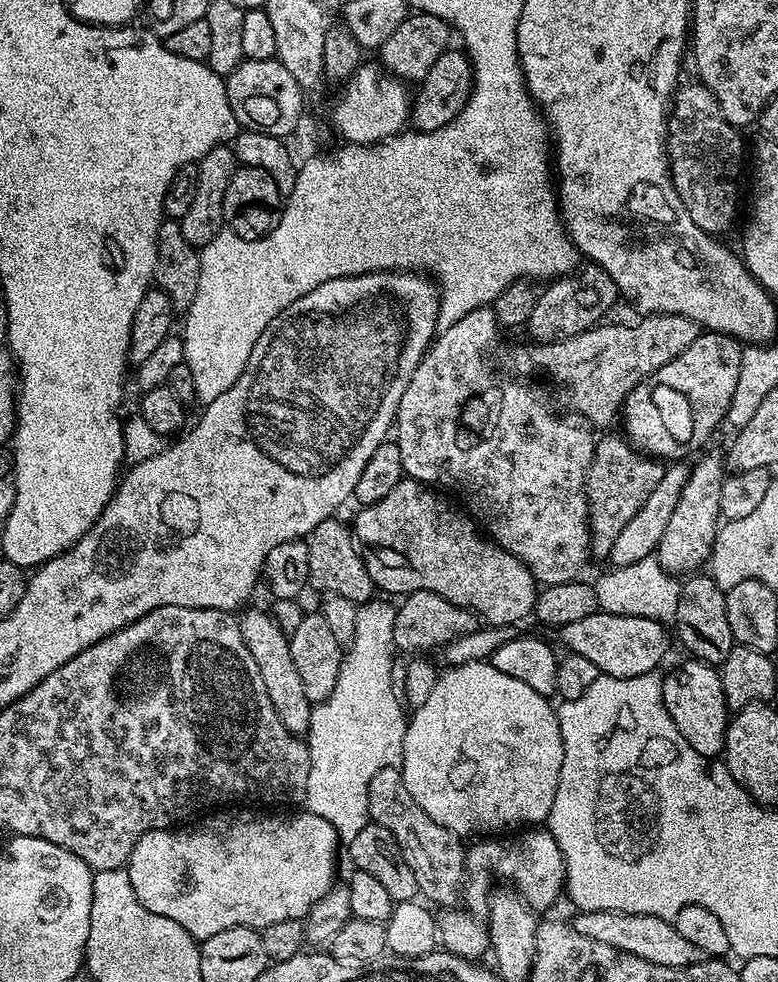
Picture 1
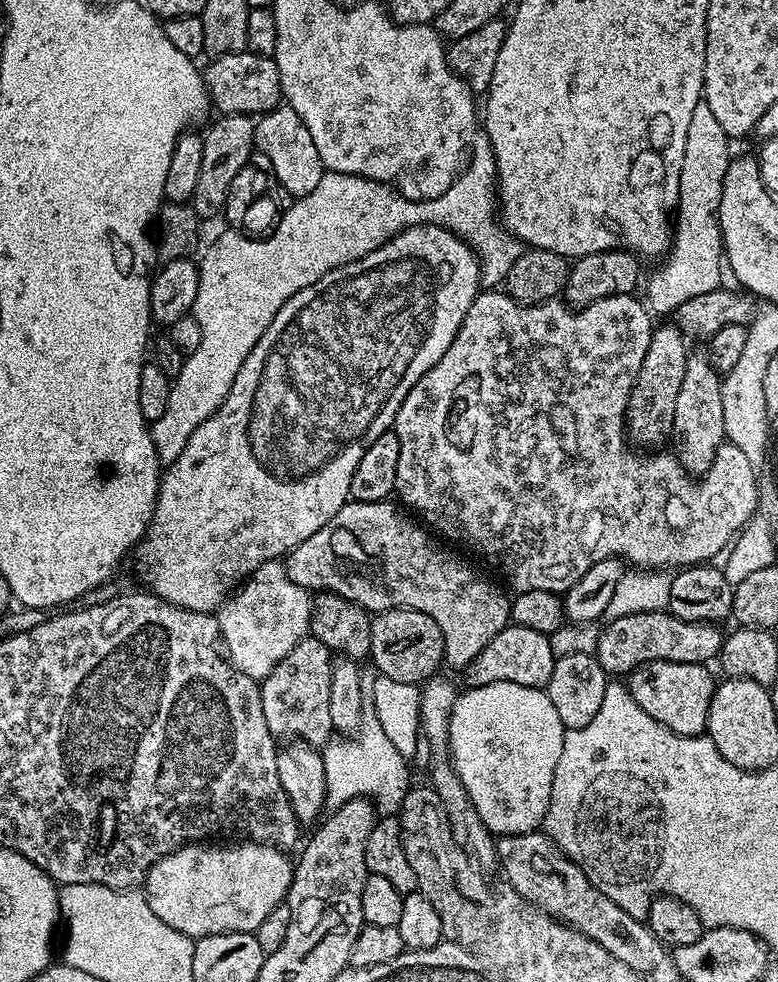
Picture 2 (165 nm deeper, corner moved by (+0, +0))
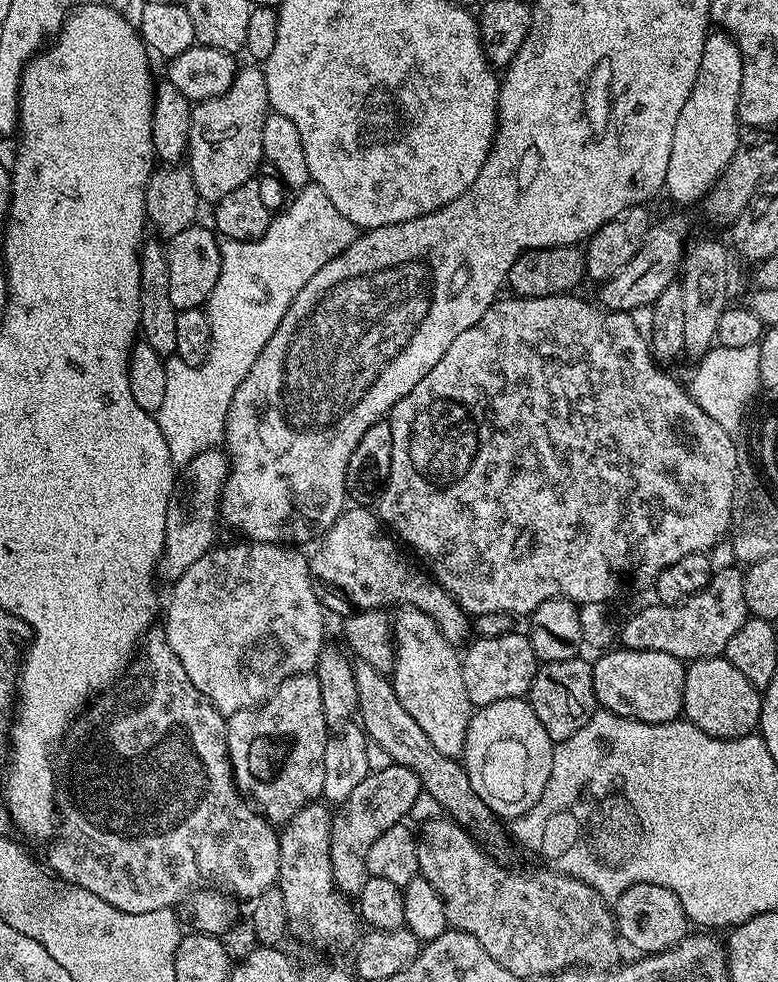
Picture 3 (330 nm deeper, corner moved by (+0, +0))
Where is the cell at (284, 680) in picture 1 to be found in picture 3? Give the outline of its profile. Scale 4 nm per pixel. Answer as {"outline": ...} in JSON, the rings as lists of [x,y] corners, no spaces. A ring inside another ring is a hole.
{"outline":[[[324,802],[308,804],[283,825],[280,838],[280,879],[278,887],[286,902],[288,930],[304,944],[313,944],[324,952],[355,949],[362,935],[358,908],[332,881],[330,838],[332,817]]]}

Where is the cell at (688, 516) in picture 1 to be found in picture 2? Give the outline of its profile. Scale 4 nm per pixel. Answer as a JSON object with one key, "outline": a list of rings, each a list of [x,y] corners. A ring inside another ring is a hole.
{"outline":[[[693,351],[686,362],[686,378],[682,378],[682,390],[678,390],[674,402],[674,426],[671,439],[676,440],[674,454],[690,476],[703,476],[714,462],[714,454],[721,444],[725,443],[721,373],[717,372],[711,359],[700,352]]]}

